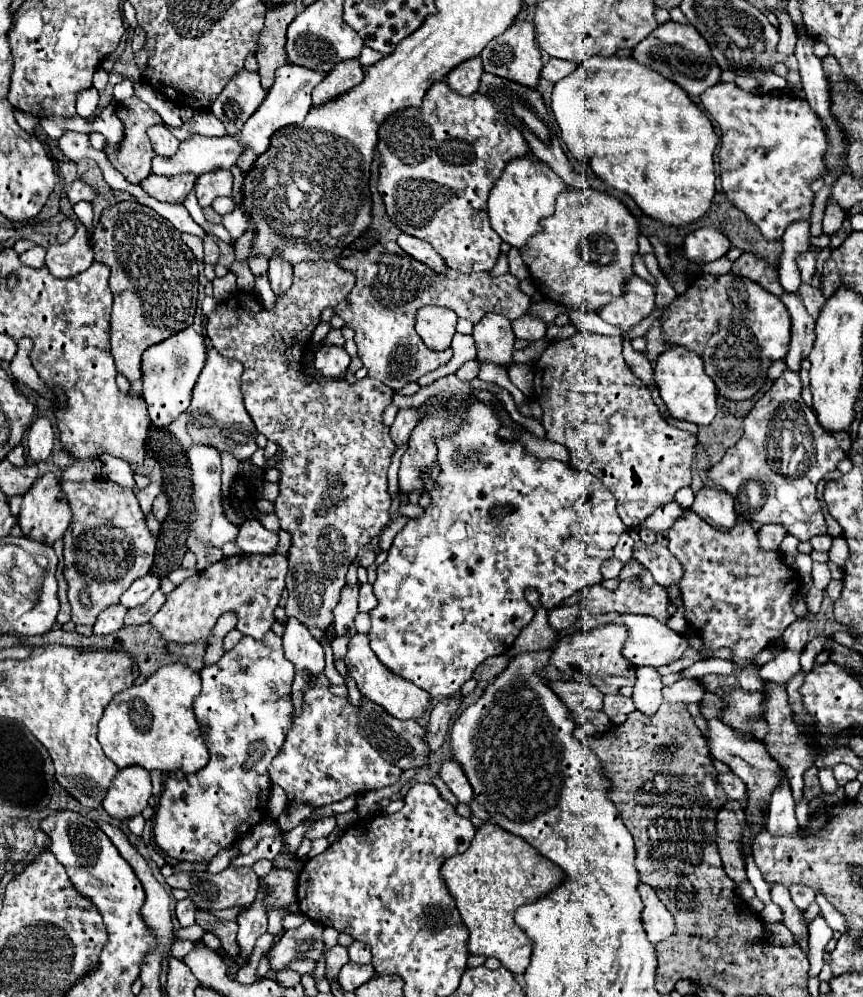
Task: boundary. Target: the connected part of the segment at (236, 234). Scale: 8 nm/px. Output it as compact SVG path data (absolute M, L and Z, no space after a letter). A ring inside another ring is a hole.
M233 209L231 213L227 213L223 217L223 225L231 233L233 239L239 239L247 231L247 217L241 209Z

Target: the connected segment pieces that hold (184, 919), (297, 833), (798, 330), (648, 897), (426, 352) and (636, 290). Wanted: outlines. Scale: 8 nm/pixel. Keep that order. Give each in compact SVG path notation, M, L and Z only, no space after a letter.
M189 897L183 899L183 901L177 901L177 905L175 905L175 917L177 917L177 921L179 921L181 927L193 925L195 923L195 913L197 913L197 907L195 907L195 903Z
M305 821L305 823L297 825L293 831L289 831L289 833L285 835L285 845L289 847L289 853L291 853L293 857L295 857L295 851L297 851L297 847L299 847L299 843L301 843L305 831L307 831L311 825L313 825L311 821Z
M785 293L781 297L785 307L791 313L791 345L785 357L789 371L801 371L801 361L811 353L815 341L815 319L805 311L799 295Z
M639 883L637 891L639 891L641 901L643 901L641 923L643 923L643 929L647 933L647 939L651 943L659 943L659 941L669 939L669 935L673 935L673 931L675 931L673 915L661 903L661 899L655 895L653 887L649 887L645 883Z
M377 243L371 249L367 249L365 253L355 253L347 259L339 259L339 263L357 277L357 283L351 289L351 293L335 307L335 313L341 315L349 327L355 329L355 343L359 347L359 357L363 361L363 367L367 369L367 375L373 379L379 379L393 391L403 389L407 383L417 381L421 375L434 371L448 363L453 357L451 348L440 352L427 349L419 335L415 333L413 325L415 325L415 313L419 307L445 305L445 307L453 309L459 317L469 319L471 323L477 323L477 321L481 321L481 315L485 315L489 311L501 313L513 321L513 319L521 317L531 303L531 299L525 293L521 293L519 279L513 277L511 273L505 273L503 277L489 277L487 273L463 275L459 271L449 269L449 273L445 273L445 279L437 279L437 275L433 275L433 271L429 271L429 267L423 267L423 263L417 263L413 257L409 257L397 243L385 243L385 245Z
M631 275L625 281L623 295L603 305L597 315L617 325L621 331L629 331L633 325L637 325L641 319L645 319L655 309L655 289L649 281Z

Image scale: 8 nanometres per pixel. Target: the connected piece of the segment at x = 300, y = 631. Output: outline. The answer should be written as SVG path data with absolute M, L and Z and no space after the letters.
M295 617L285 623L283 635L285 657L295 665L297 671L307 671L309 675L319 675L325 669L325 653L321 643L303 627Z

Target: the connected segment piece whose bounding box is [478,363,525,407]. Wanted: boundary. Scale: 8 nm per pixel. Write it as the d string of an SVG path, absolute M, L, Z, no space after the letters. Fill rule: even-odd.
M481 363L478 378L507 389L513 395L517 407L525 401L524 395L512 384L507 369L504 367L489 363Z

